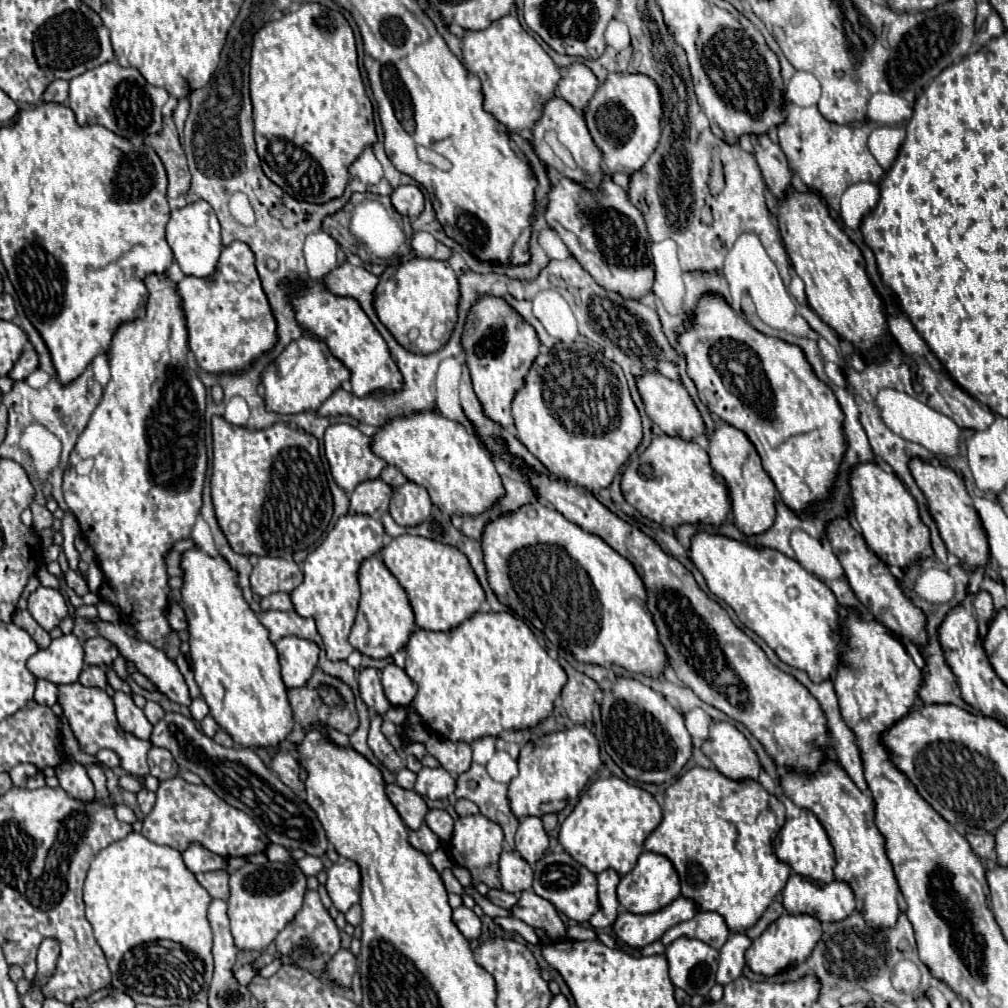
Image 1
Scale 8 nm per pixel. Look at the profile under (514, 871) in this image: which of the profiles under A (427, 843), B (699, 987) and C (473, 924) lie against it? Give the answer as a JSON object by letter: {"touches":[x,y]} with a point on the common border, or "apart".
{"A":"apart","B":"apart","C":"apart"}

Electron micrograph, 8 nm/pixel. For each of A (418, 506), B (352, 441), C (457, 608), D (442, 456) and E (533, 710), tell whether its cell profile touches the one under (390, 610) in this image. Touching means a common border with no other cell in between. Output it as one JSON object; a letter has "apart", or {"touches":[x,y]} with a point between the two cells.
{"A":"apart","B":"apart","C":{"touches":[402,587]},"D":"apart","E":{"touches":[409,638]}}

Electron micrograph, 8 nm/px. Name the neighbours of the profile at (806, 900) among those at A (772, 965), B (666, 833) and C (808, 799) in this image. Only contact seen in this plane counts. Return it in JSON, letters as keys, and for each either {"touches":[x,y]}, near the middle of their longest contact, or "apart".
{"A":{"touches":[805,914]},"B":{"touches":[785,884]},"C":{"touches":[847,885]}}

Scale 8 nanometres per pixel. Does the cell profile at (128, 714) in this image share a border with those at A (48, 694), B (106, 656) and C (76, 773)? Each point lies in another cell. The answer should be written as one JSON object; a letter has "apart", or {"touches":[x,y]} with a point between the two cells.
{"A":"apart","B":"apart","C":"apart"}

